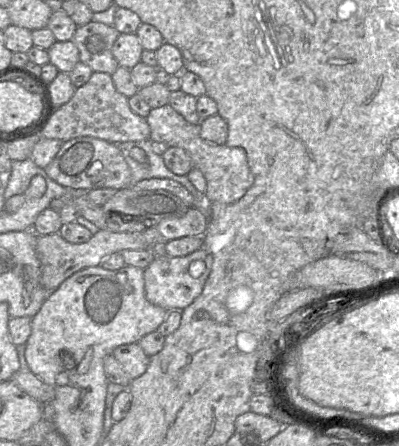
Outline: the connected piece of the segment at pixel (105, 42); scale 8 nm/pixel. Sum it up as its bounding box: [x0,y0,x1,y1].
[70,21,120,75]

